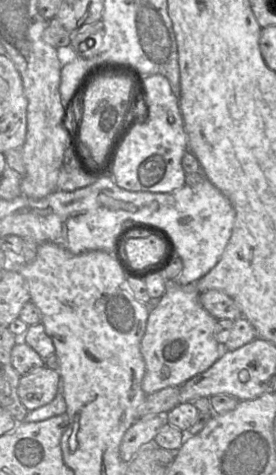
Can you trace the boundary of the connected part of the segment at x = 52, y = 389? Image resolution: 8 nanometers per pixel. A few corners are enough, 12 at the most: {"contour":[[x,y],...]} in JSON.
{"contour":[[46,366],[21,376],[19,399],[28,411],[49,404],[60,374]]}

